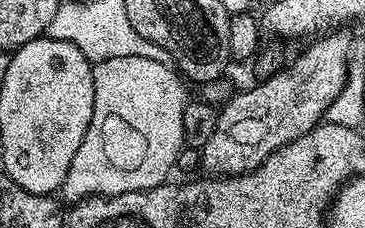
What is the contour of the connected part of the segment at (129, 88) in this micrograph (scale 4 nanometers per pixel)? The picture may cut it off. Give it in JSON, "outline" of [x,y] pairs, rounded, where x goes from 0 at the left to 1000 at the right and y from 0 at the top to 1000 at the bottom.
{"outline":[[[296,254],[258,281],[258,478],[252,482],[252,535],[230,588],[230,623],[219,623],[219,658],[208,658],[208,693],[186,728],[181,789],[170,803],[167,838],[181,842],[192,886],[211,886],[236,873],[238,860],[326,860],[342,842],[392,842],[400,825],[427,825],[438,807],[458,803],[455,772],[479,750],[485,680],[504,645],[510,605],[504,544],[504,482],[515,443],[510,417],[512,373],[493,346],[490,320],[463,281],[416,272],[416,254]]]}

